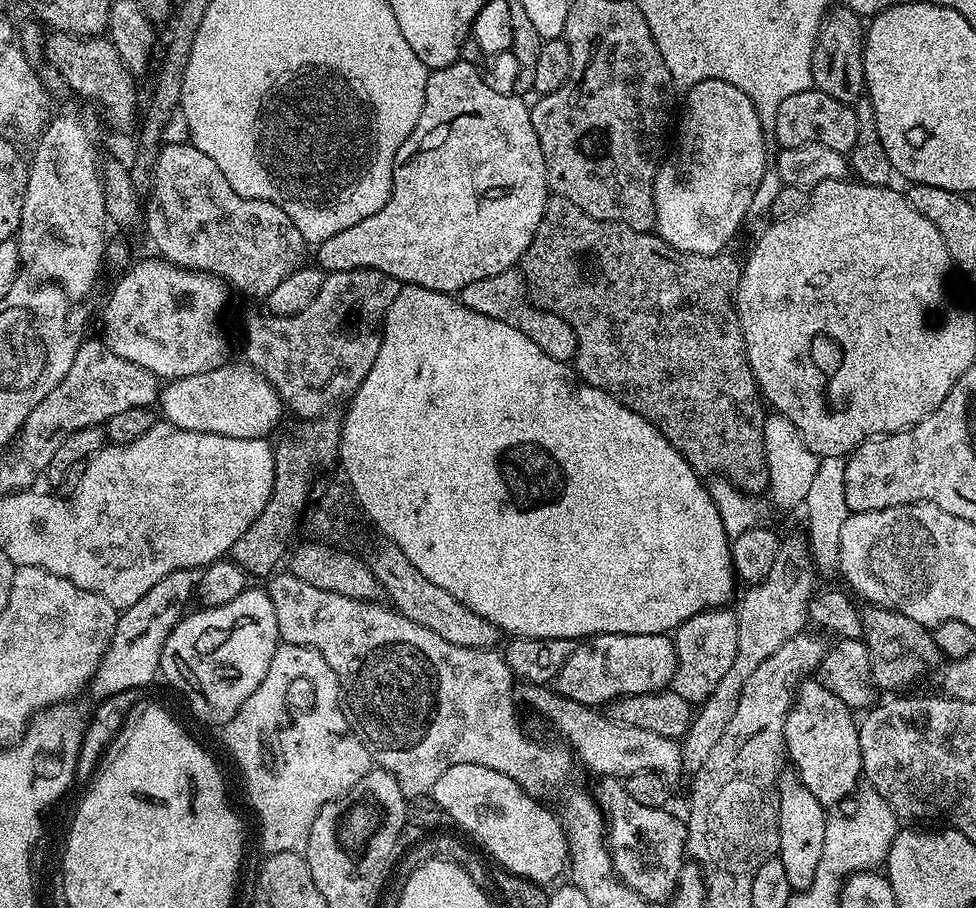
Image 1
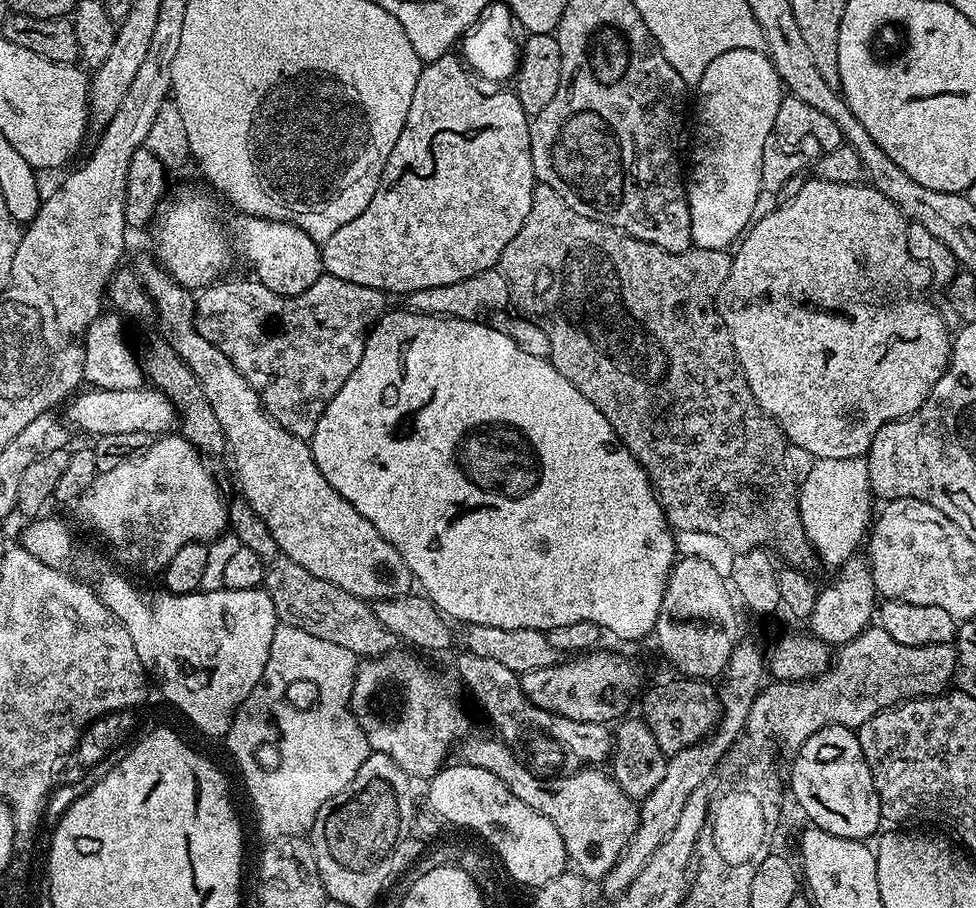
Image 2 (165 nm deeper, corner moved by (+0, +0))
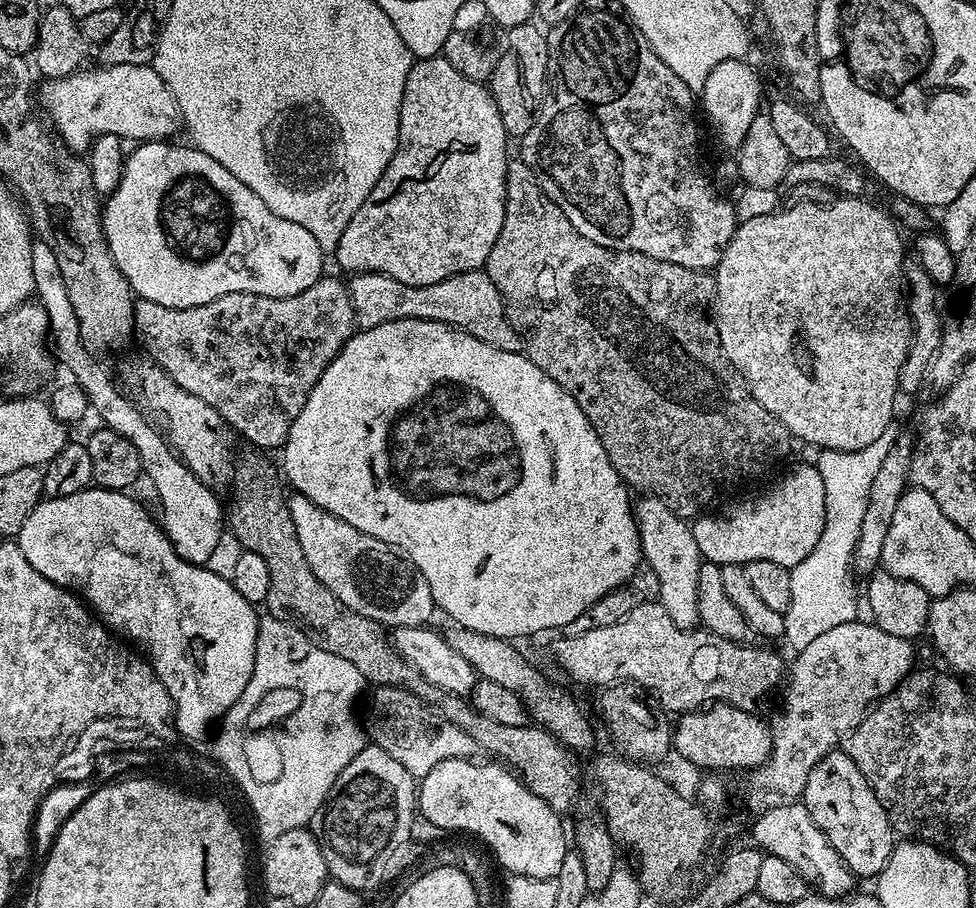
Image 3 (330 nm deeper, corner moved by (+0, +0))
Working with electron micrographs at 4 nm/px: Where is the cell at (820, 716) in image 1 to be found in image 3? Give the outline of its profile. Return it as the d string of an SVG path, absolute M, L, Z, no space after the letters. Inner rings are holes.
M842 750L827 752L814 770L810 770L810 778L806 778L802 803L822 834L826 834L830 846L838 850L853 877L879 876L894 847L892 823L888 821L888 812L882 802L878 802L862 770L854 766L854 758Z

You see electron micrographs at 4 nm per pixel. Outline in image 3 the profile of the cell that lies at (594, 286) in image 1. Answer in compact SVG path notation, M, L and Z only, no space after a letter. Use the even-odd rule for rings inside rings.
M512 158L508 162L506 174L506 214L502 218L502 230L498 230L498 242L494 242L494 250L490 250L486 265L488 277L498 286L498 294L504 303L504 309L515 328L519 328L523 338L528 359L545 372L558 386L562 386L578 402L582 414L594 426L614 470L623 478L629 489L644 487L643 491L649 496L656 496L674 514L678 514L689 522L696 519L709 507L708 504L708 472L716 476L725 472L728 476L736 476L741 472L748 476L755 468L768 464L771 460L784 460L788 451L794 445L794 437L786 426L754 394L744 381L744 374L736 369L726 358L722 350L722 342L718 338L715 319L710 315L710 301L716 294L716 277L711 271L699 272L686 266L674 266L674 262L666 262L658 258L650 258L637 252L619 252L606 246L598 246L598 242L590 242L562 214L562 210L544 193L538 178L526 167L523 159Z

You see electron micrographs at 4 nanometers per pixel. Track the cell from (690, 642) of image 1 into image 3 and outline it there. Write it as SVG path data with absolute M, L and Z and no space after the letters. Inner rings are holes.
M647 494L641 495L641 500L637 499L634 504L636 513L636 529L640 535L640 551L645 565L649 564L650 572L657 576L660 583L658 591L658 603L674 618L674 626L679 628L695 629L700 624L698 616L698 570L702 563L702 557L698 550L698 542L694 542L691 523L683 520L666 502L662 502L656 496Z

